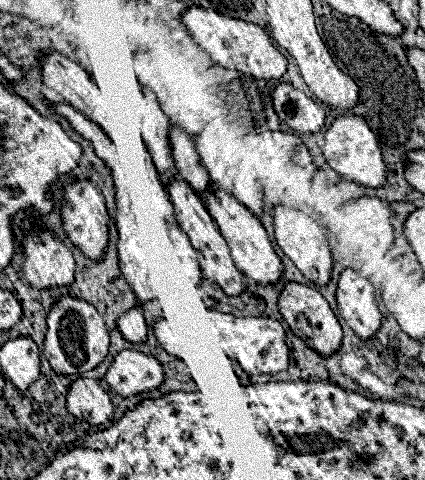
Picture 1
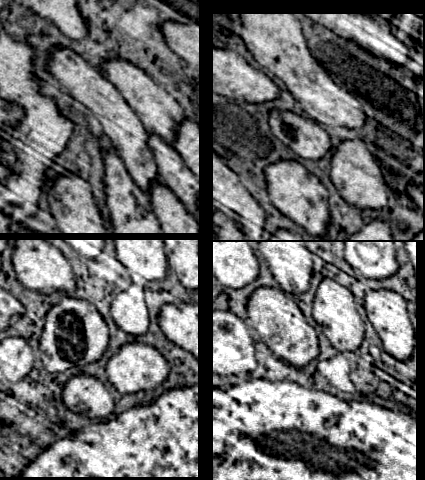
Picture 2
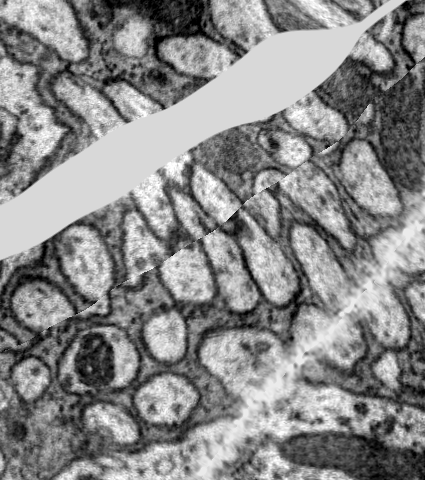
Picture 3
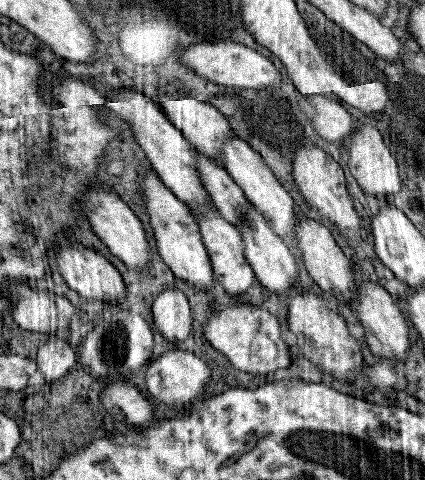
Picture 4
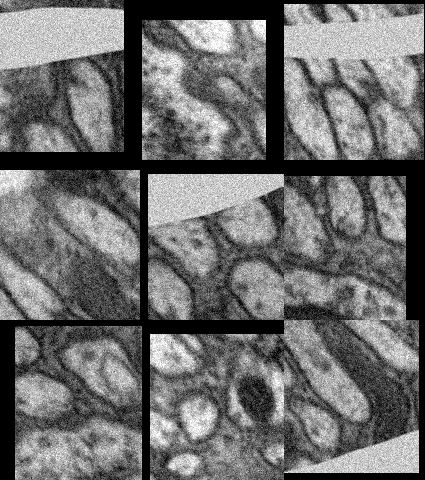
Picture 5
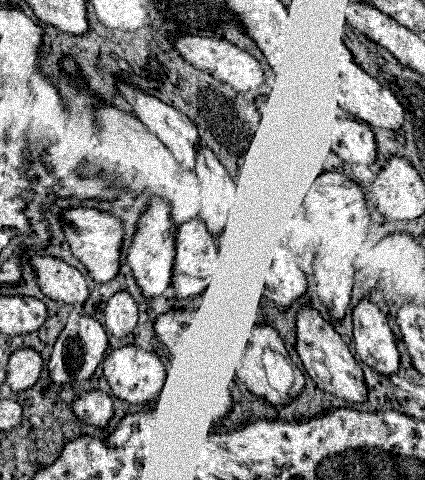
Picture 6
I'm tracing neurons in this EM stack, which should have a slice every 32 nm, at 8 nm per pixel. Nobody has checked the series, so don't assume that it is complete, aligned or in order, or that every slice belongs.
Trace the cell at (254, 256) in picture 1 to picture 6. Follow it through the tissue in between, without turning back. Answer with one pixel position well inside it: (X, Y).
(283, 282)

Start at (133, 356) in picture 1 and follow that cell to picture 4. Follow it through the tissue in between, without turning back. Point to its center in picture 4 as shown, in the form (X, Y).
(177, 378)

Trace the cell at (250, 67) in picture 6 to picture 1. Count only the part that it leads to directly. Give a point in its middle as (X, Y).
(238, 45)

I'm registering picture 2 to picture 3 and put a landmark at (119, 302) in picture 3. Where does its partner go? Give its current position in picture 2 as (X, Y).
(86, 282)

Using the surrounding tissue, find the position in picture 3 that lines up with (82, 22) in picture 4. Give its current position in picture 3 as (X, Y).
(84, 26)

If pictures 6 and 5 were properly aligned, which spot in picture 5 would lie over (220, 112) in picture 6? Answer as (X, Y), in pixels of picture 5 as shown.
(99, 292)

